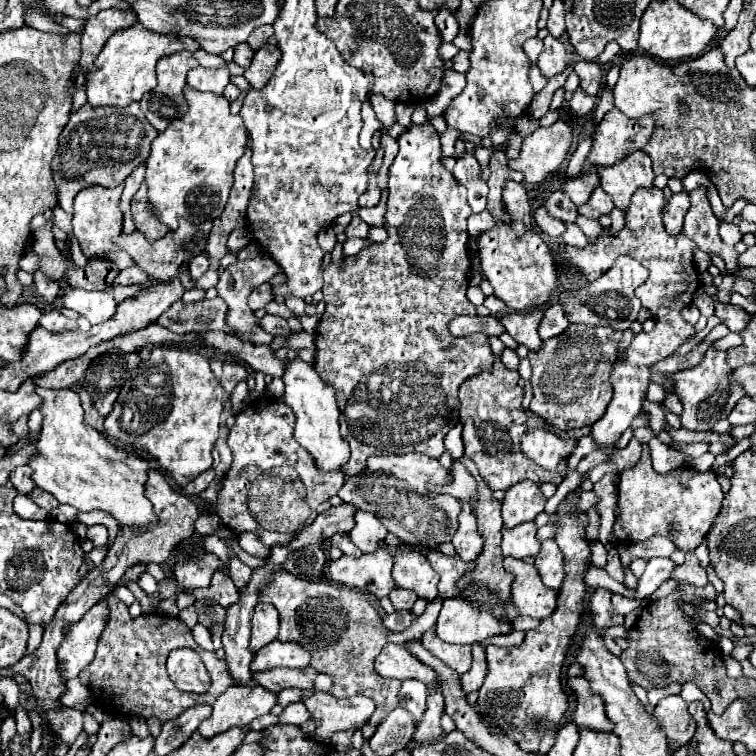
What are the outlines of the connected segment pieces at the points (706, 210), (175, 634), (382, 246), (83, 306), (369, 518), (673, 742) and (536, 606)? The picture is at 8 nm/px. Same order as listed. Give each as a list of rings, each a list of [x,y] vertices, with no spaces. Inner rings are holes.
[[[698,187],[698,189],[690,191],[690,201],[692,201],[692,205],[686,215],[682,233],[692,237],[702,251],[722,257],[726,263],[726,279],[732,281],[732,275],[736,271],[742,271],[742,267],[738,263],[738,251],[730,245],[722,243],[722,239],[718,235],[720,221],[710,209],[710,203],[706,199],[706,189]]]
[[[110,595],[110,621],[98,641],[96,657],[88,667],[84,667],[84,671],[80,673],[80,681],[90,689],[92,695],[104,695],[118,701],[120,713],[124,717],[134,717],[134,715],[142,715],[146,719],[158,717],[162,723],[180,717],[186,709],[194,705],[200,705],[200,703],[212,705],[220,697],[220,693],[236,685],[236,681],[228,671],[226,661],[218,659],[212,651],[204,651],[194,641],[186,623],[166,615],[142,615],[138,619],[132,619],[128,615],[128,607],[114,595]],[[178,647],[194,649],[202,657],[212,677],[212,685],[208,693],[204,695],[182,693],[168,679],[166,657],[172,649],[178,649]]]
[[[412,125],[404,135],[398,137],[400,151],[388,171],[388,203],[386,203],[386,215],[384,215],[384,229],[388,231],[388,239],[384,243],[374,243],[366,249],[362,249],[356,257],[344,257],[344,267],[336,267],[330,263],[324,267],[324,303],[326,311],[320,317],[320,323],[316,327],[316,363],[314,369],[320,375],[320,379],[334,387],[338,409],[340,409],[340,429],[342,437],[348,441],[352,449],[350,461],[342,467],[342,473],[346,475],[360,475],[366,469],[366,459],[374,455],[406,455],[406,453],[422,453],[432,459],[438,459],[444,449],[444,435],[458,423],[458,389],[460,385],[470,379],[472,375],[478,375],[480,371],[492,371],[494,355],[490,349],[490,341],[486,333],[472,333],[466,337],[454,337],[448,331],[448,323],[458,315],[476,315],[474,305],[466,297],[468,289],[468,277],[470,277],[470,255],[468,255],[468,231],[466,231],[466,219],[470,217],[470,207],[466,203],[466,191],[460,183],[456,183],[454,175],[444,169],[440,163],[442,157],[442,145],[438,139],[438,133],[432,125]]]
[[[68,289],[62,297],[64,307],[78,311],[92,325],[104,323],[108,317],[116,313],[116,301],[112,291],[84,291],[84,289]]]
[[[358,511],[356,513],[356,527],[350,531],[352,543],[362,553],[372,553],[378,549],[378,545],[386,539],[388,531],[382,525],[382,521],[376,517],[376,513],[370,511]]]
[[[680,695],[662,699],[654,707],[652,717],[662,723],[662,731],[668,735],[668,751],[678,751],[682,745],[690,743],[696,723],[688,715],[688,703]]]
[[[506,557],[504,569],[516,575],[516,579],[512,583],[512,601],[520,609],[520,615],[528,615],[538,621],[548,619],[552,615],[552,611],[556,609],[558,591],[548,589],[542,583],[536,567],[528,565],[520,559]]]

